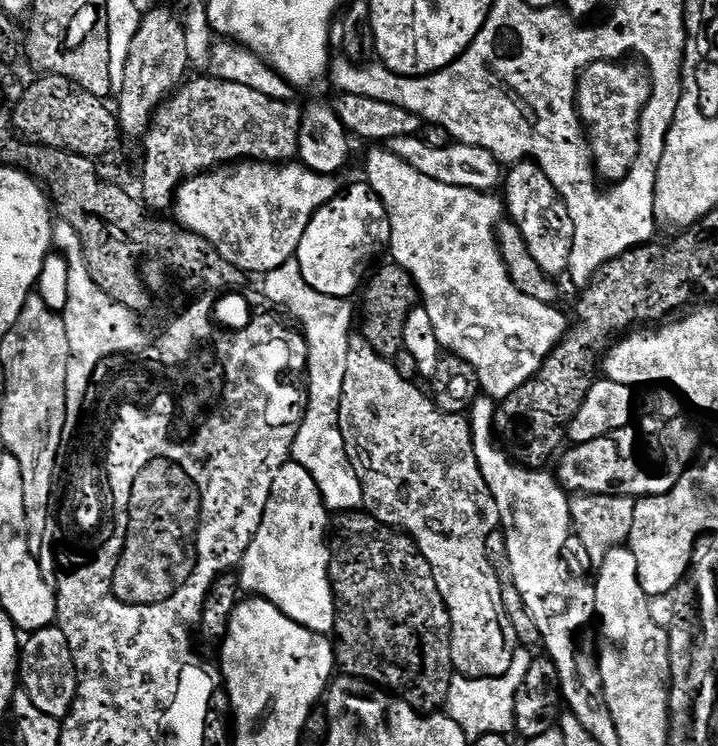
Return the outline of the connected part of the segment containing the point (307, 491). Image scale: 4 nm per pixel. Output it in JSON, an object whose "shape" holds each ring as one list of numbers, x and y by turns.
{"shape":[[294,462,286,463,274,478,272,493,264,511,262,522,238,565,241,589,249,597,269,600,286,618,298,622,315,632,332,634,336,631,336,595,332,592,330,570,330,513,324,504,322,494,302,466]]}

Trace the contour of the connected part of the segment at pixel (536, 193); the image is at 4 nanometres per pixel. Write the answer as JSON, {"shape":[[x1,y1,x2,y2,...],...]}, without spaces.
{"shape":[[525,158,509,167,506,172,506,212,512,223,518,226,526,246,530,250,530,258,542,266,547,276,563,277,568,270,570,254,574,246,574,222,570,218,570,210,560,196,559,190,546,178,539,164]]}

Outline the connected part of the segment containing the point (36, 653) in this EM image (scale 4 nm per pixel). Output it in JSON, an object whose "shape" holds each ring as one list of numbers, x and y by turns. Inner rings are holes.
{"shape":[[58,626,31,633,23,643,18,673,21,689,30,695,34,706,50,717,63,719,76,701,76,667,70,654,70,642]]}

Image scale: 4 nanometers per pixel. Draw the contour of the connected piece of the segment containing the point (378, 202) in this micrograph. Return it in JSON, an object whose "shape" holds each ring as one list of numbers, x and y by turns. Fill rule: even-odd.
{"shape":[[360,182,350,185,345,192,343,189,316,211,310,226,306,226,306,234,302,234,302,242,298,242,294,259,302,270,302,278,318,294,348,300,361,291,373,267,372,259,389,245,390,218,386,206,367,182]]}

